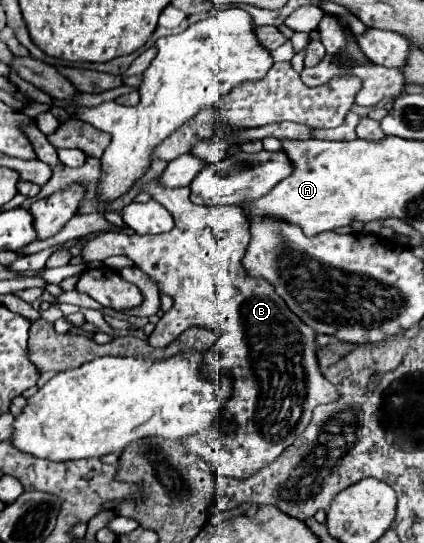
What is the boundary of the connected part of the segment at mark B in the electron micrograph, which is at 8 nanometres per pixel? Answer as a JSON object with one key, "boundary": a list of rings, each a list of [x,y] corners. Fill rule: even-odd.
{"boundary":[[[160,176],[150,180],[144,192],[170,210],[176,226],[166,234],[156,235],[105,232],[84,246],[82,258],[92,262],[124,254],[158,282],[160,292],[174,298],[174,306],[160,318],[154,332],[148,336],[152,346],[168,346],[190,326],[204,326],[220,332],[218,342],[206,354],[202,370],[212,380],[220,374],[230,374],[234,378],[232,398],[210,428],[176,441],[182,442],[190,454],[196,454],[212,468],[213,504],[217,474],[248,478],[248,474],[276,460],[286,446],[304,432],[314,406],[336,400],[336,388],[318,368],[316,332],[288,310],[286,302],[268,280],[246,272],[242,264],[250,242],[246,208],[238,204],[198,206],[190,200],[188,186],[166,188]],[[222,420],[234,420],[238,428],[230,434],[222,434],[219,431],[224,430],[220,424]]]}

